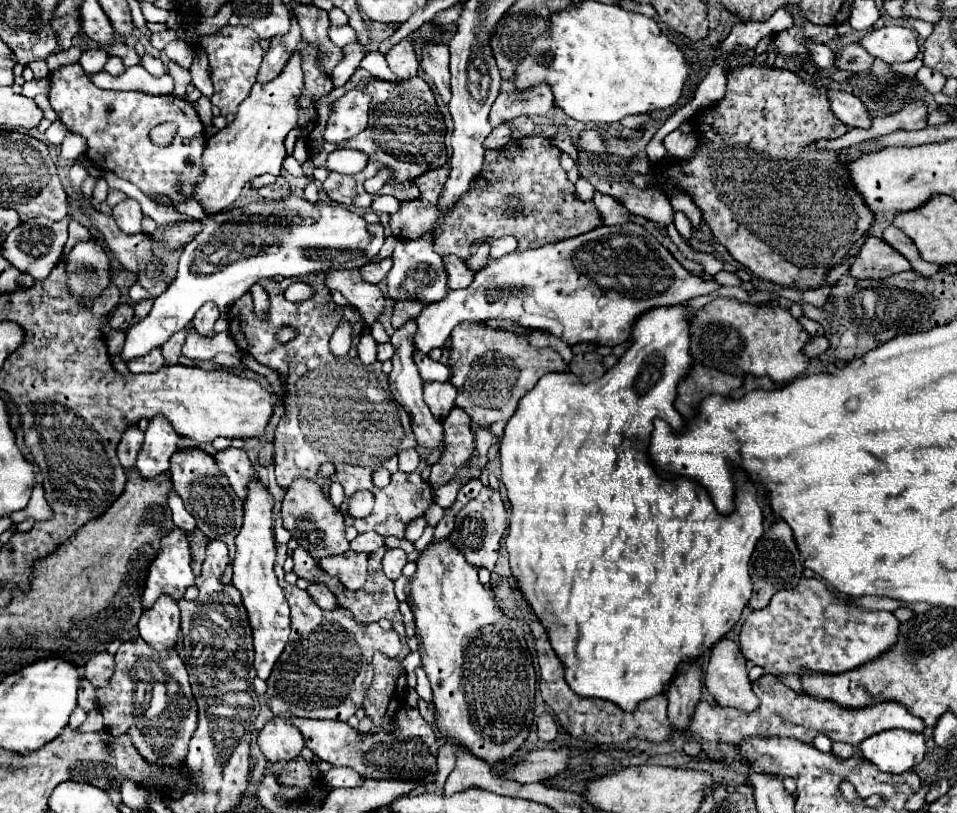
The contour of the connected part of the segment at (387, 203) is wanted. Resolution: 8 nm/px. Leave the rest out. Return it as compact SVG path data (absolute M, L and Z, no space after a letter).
M380 195L372 203L372 211L374 213L388 213L388 215L392 215L398 209L400 209L400 201L396 197L392 197L392 195Z

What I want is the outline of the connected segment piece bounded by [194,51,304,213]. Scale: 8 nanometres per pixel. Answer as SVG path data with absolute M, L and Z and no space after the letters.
M294 51L282 69L282 73L268 83L254 83L250 95L238 109L234 123L212 135L204 151L204 173L198 179L196 199L202 201L206 213L218 213L230 207L242 187L254 177L270 173L280 175L282 161L286 157L286 135L298 125L300 105L298 97L304 91L304 73L302 73L302 55Z

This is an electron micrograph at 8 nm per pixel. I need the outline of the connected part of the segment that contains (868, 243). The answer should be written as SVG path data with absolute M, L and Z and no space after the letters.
M870 235L864 239L848 271L854 279L884 279L908 269L910 263L896 249L892 249L884 239Z

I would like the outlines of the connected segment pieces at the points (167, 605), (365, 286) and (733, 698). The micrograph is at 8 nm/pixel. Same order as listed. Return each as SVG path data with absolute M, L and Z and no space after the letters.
M162 595L150 609L146 609L138 621L142 639L156 651L176 645L176 633L180 629L180 609L170 595Z
M358 269L354 271L330 271L326 277L326 285L332 291L340 291L348 303L358 307L360 315L368 325L372 325L372 319L380 319L380 315L386 309L386 297L380 297L378 285L366 283Z
M722 637L710 651L706 687L720 705L744 711L754 711L758 707L758 699L752 693L752 683L746 673L746 657L738 643L728 637Z

